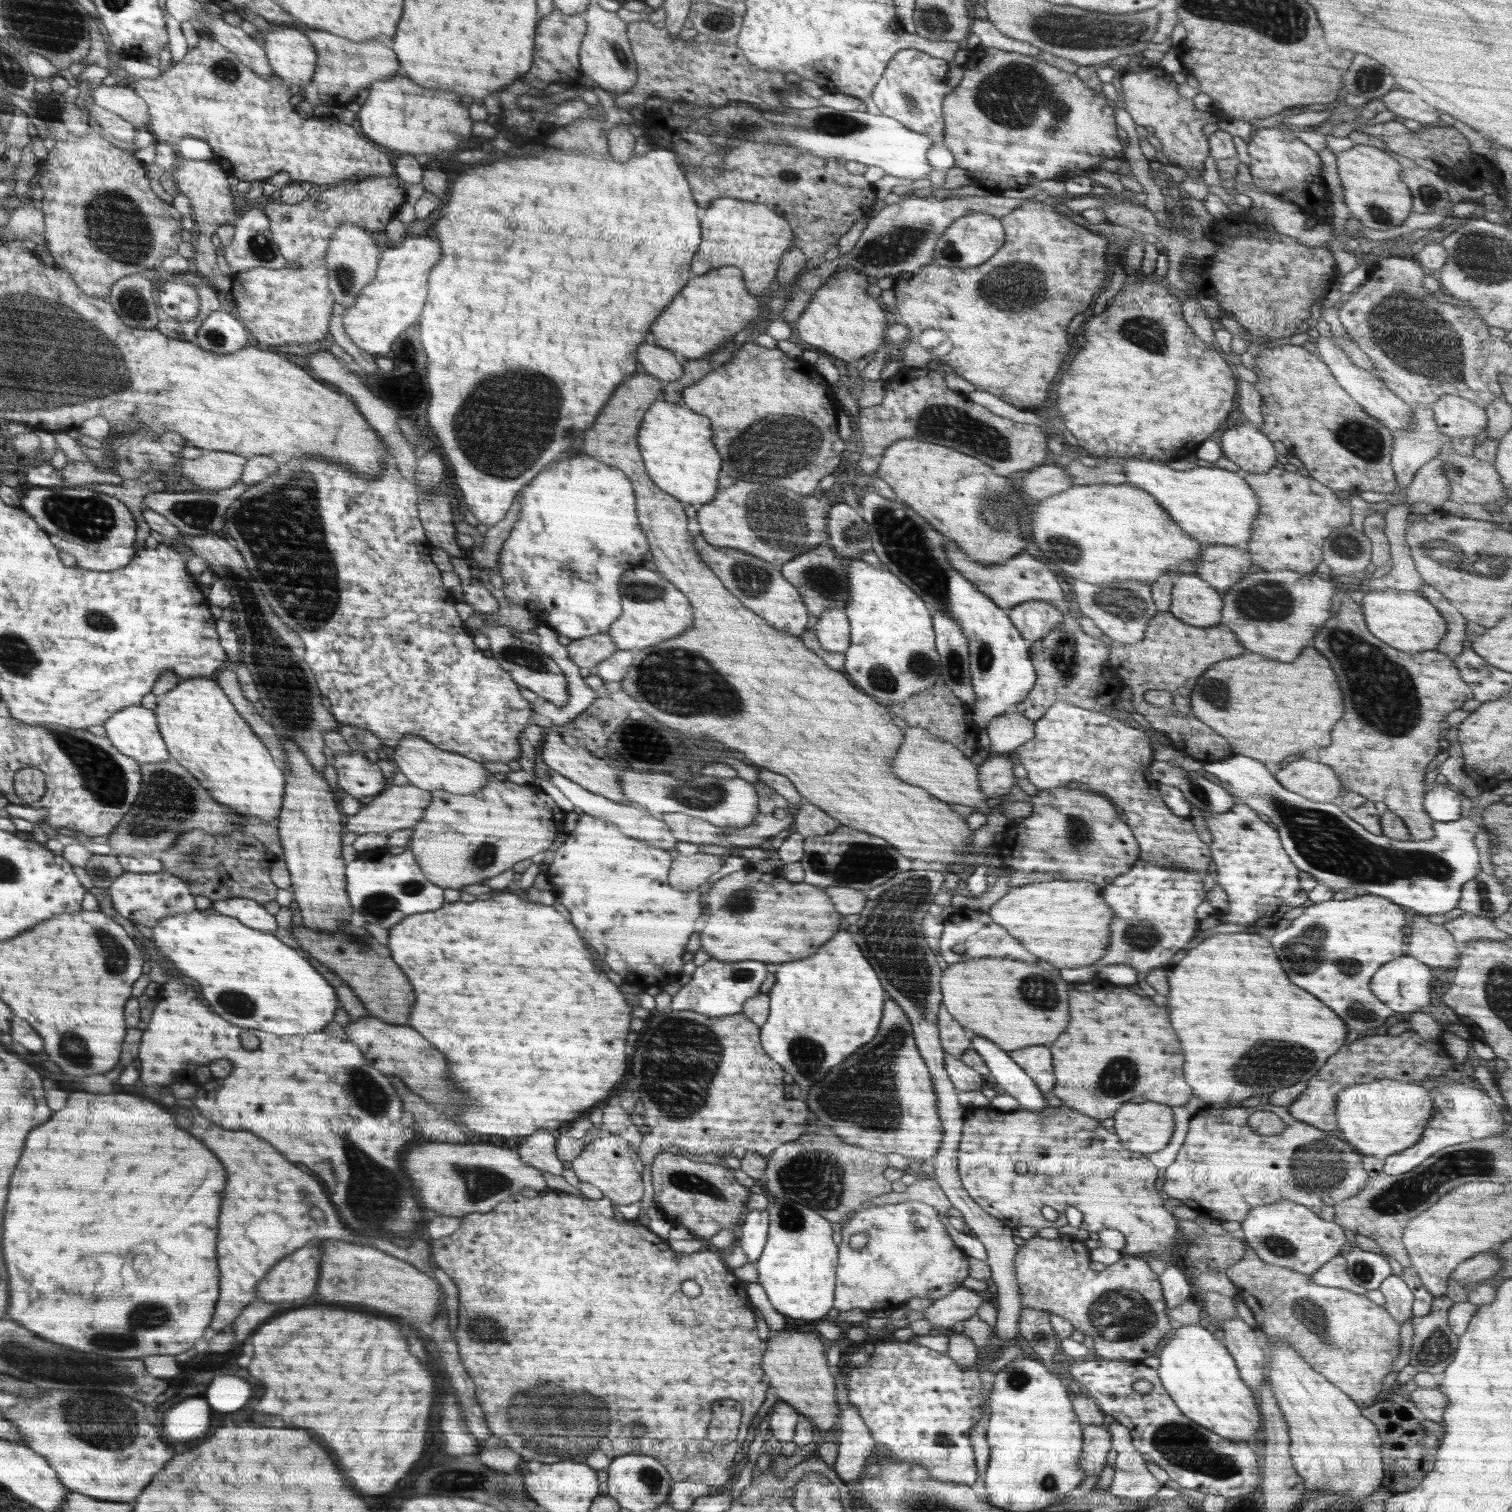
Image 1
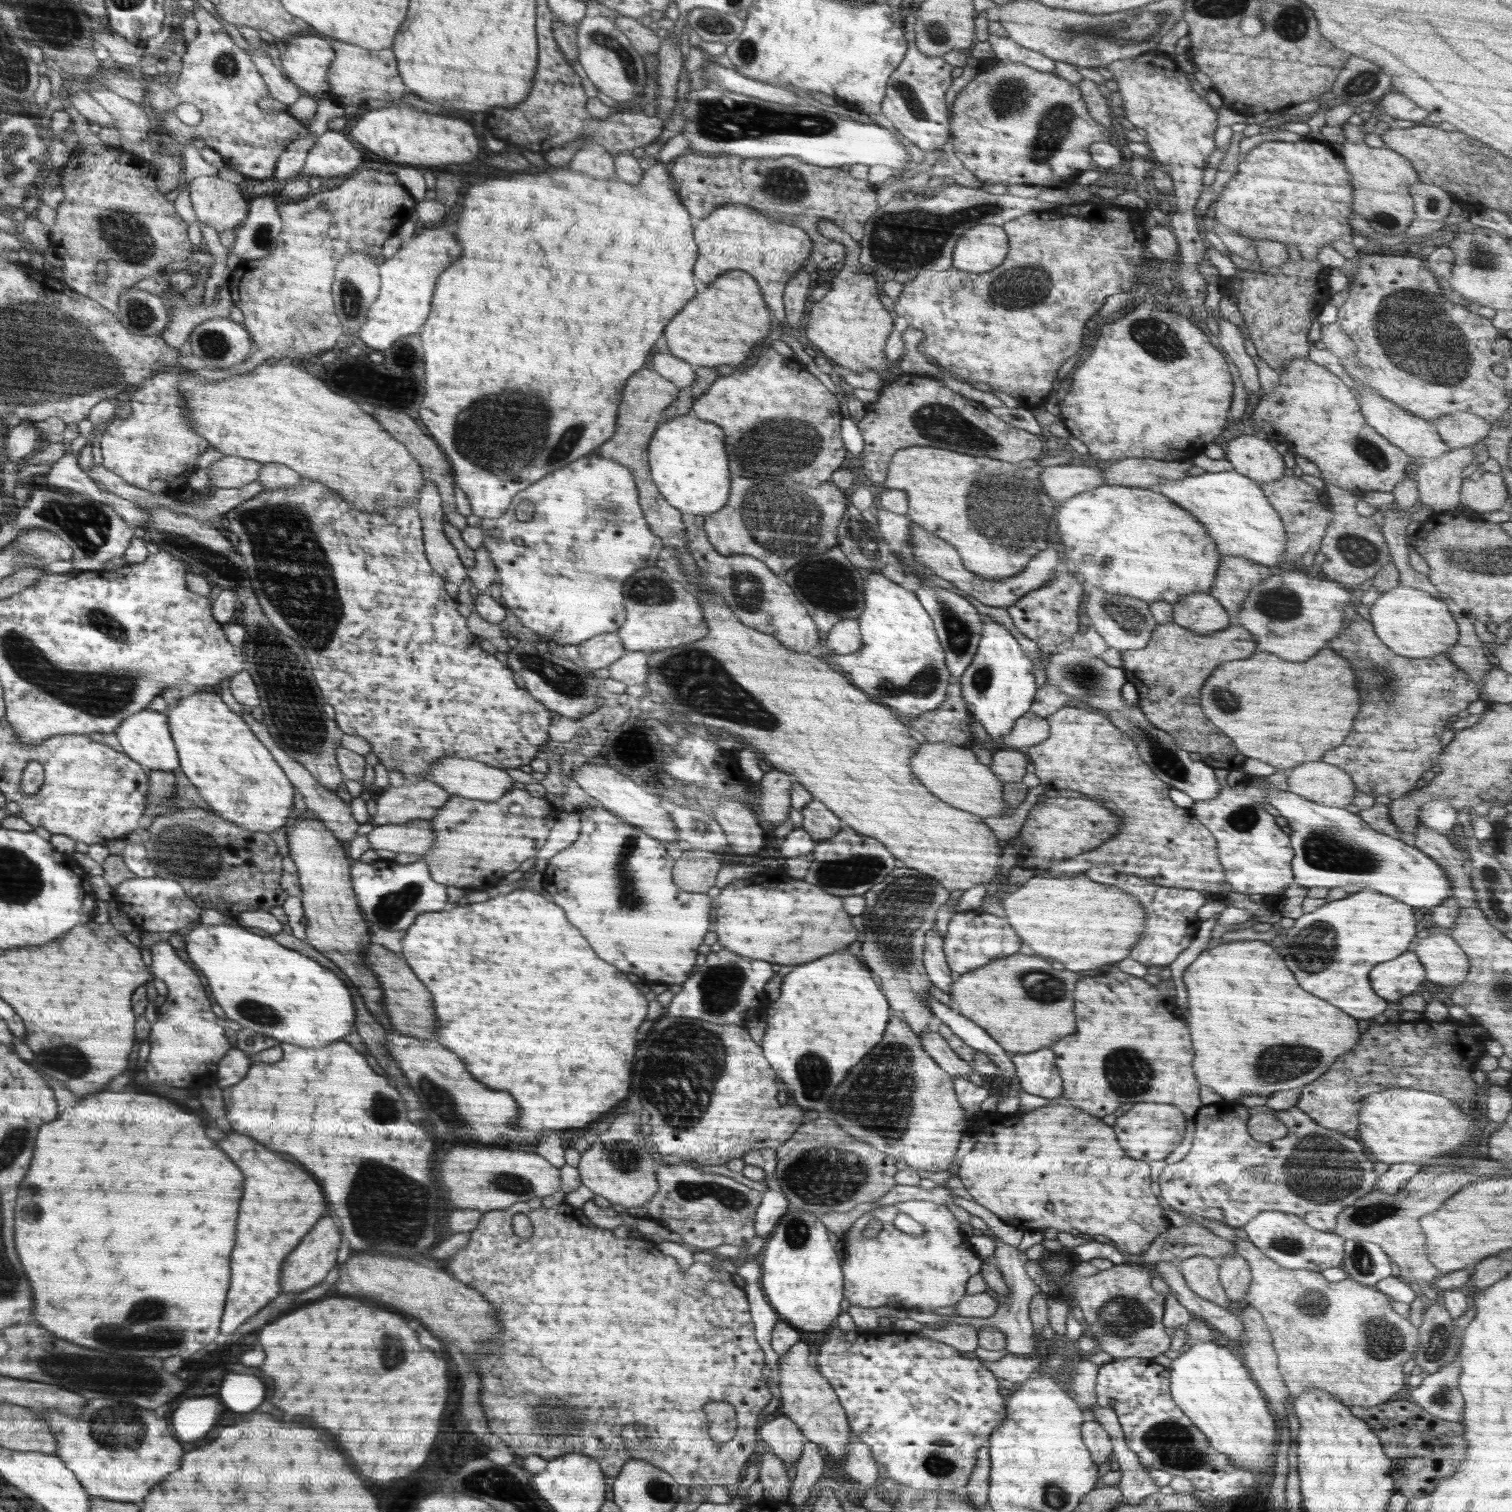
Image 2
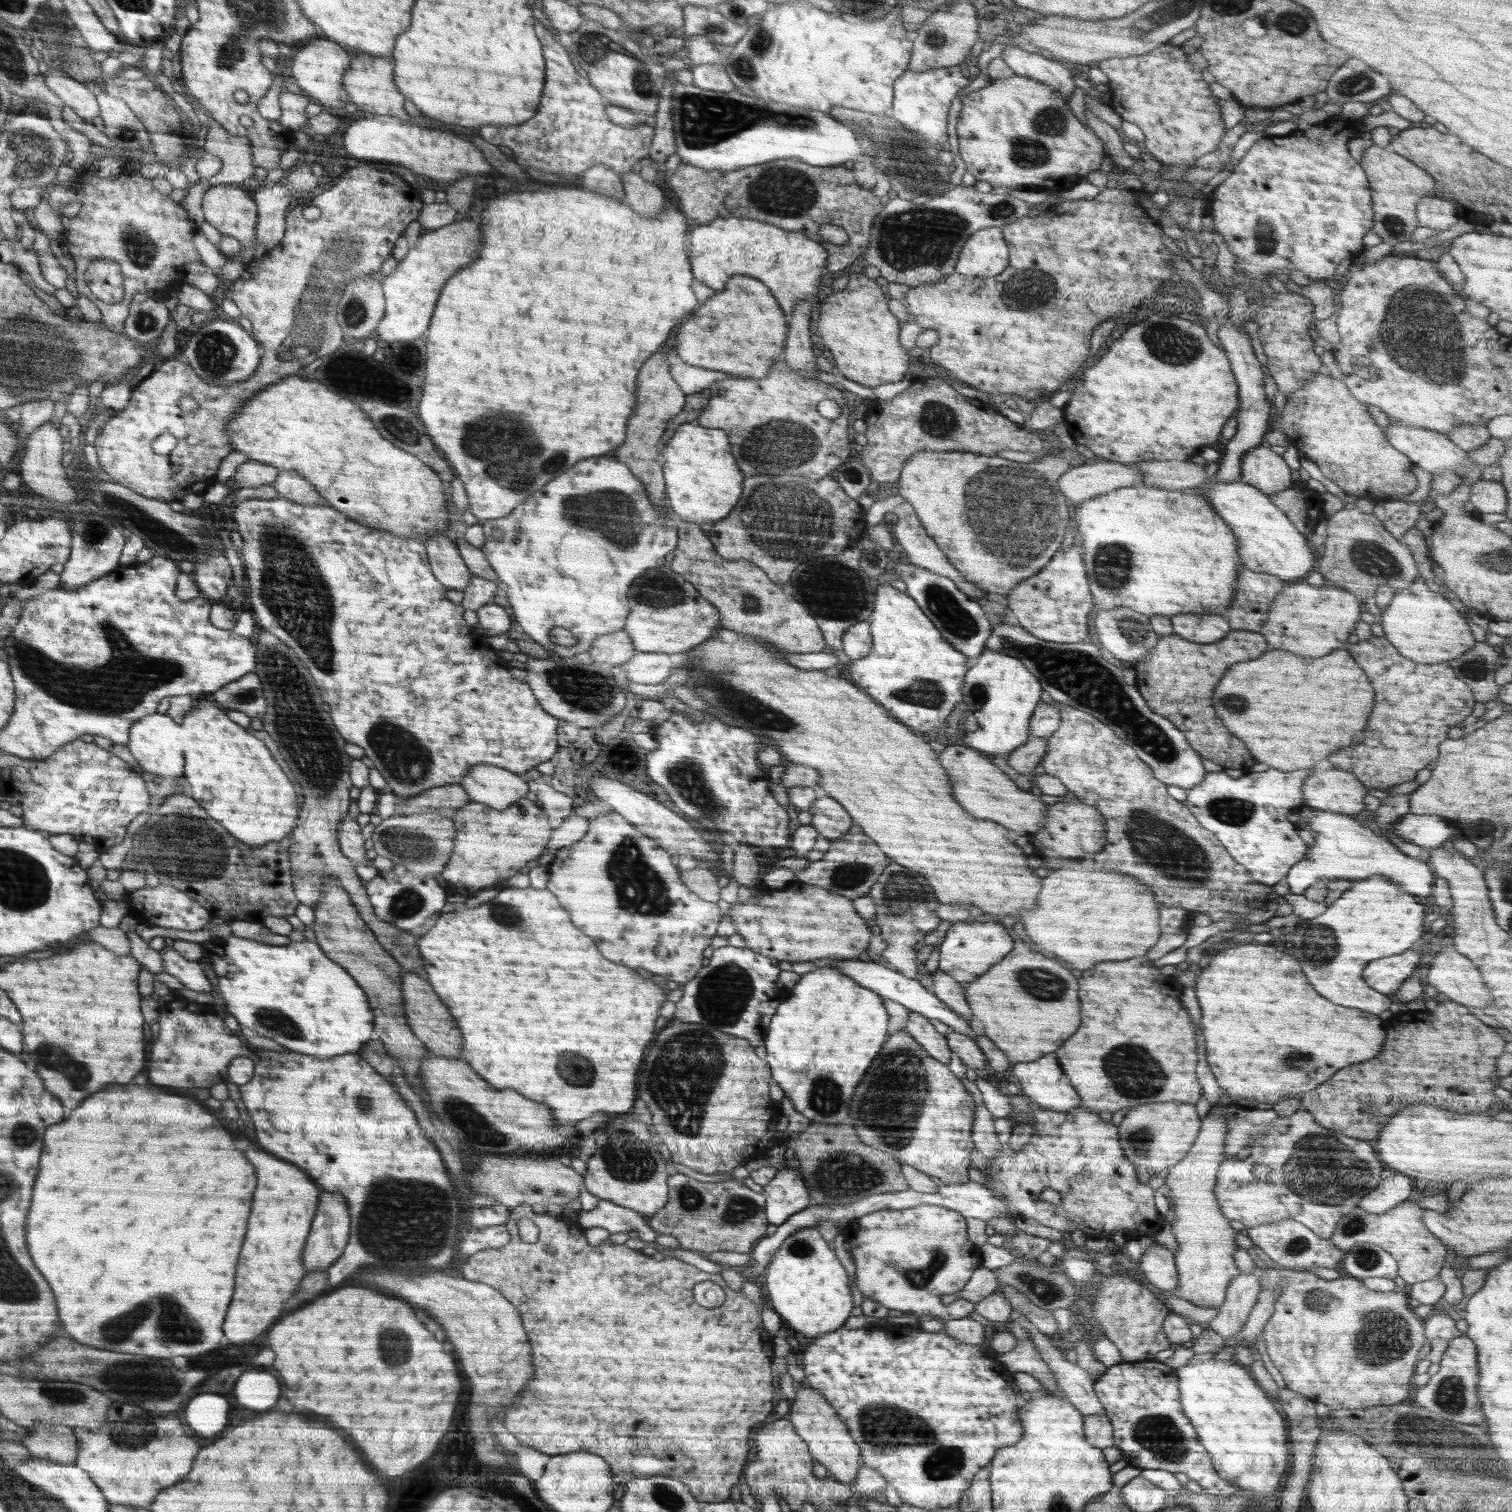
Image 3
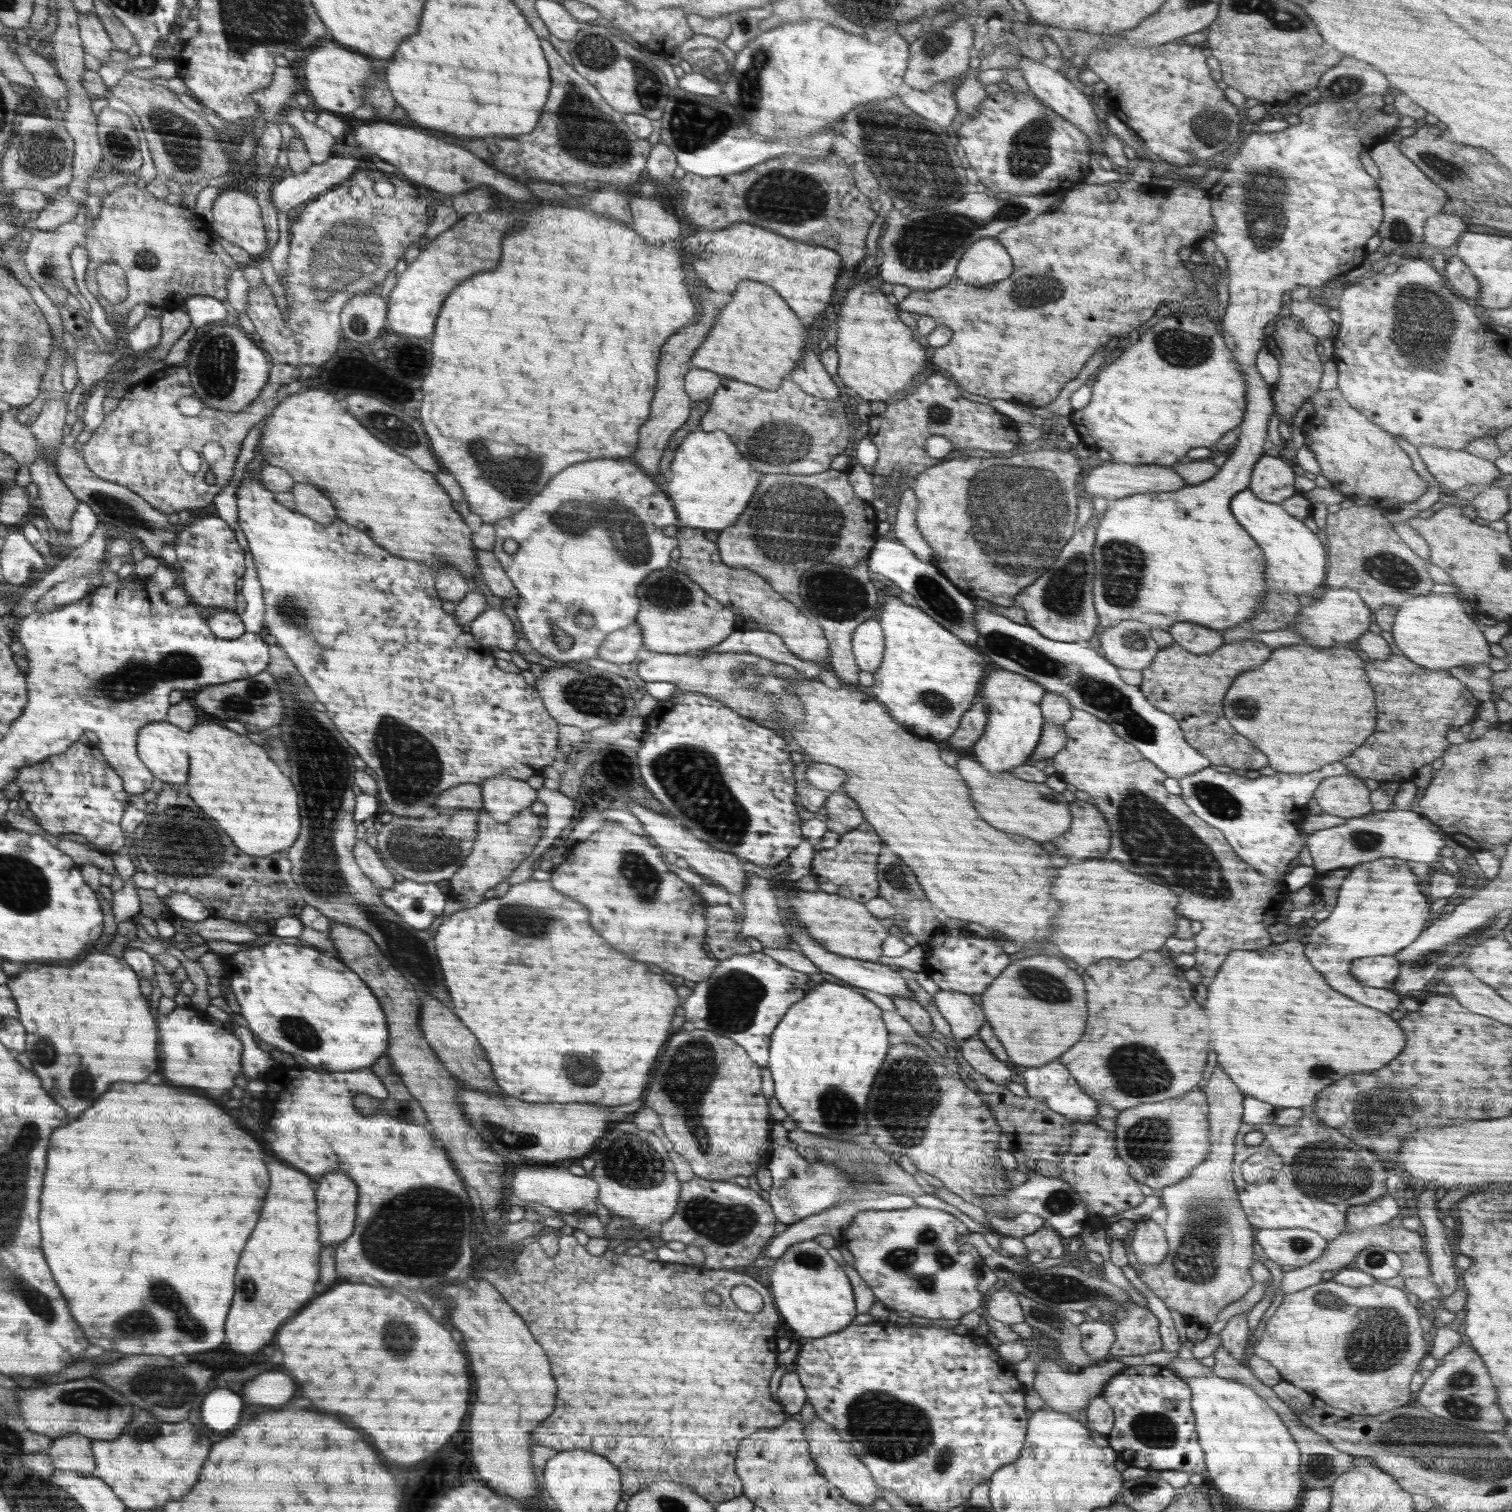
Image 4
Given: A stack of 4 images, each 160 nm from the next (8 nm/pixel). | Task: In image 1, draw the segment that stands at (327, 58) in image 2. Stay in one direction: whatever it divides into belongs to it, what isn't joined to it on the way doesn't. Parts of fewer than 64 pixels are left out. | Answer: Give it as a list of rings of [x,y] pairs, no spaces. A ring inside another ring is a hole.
[[[273,26],[262,44],[275,76],[306,88],[317,70],[317,50],[308,35],[294,28]]]

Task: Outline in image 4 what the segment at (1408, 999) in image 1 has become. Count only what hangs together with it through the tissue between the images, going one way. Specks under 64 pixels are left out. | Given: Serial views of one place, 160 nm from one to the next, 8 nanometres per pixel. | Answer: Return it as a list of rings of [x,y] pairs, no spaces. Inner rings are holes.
[[[1392,956],[1364,957],[1352,962],[1350,974],[1372,988],[1392,988],[1398,974],[1398,962]]]

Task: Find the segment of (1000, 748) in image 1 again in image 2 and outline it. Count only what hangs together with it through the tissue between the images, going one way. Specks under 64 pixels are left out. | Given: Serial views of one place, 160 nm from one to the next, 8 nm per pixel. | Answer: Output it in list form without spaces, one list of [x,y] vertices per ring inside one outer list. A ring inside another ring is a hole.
[[[1032,711],[1023,714],[1013,724],[1010,734],[1003,736],[1001,748],[1025,750],[1027,747],[1044,742],[1050,736],[1050,725]]]

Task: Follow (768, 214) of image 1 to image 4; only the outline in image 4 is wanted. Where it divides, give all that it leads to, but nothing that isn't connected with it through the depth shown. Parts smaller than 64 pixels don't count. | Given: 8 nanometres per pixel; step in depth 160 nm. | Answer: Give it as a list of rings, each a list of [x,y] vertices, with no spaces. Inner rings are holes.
[[[735,222],[720,230],[702,229],[686,238],[692,253],[691,272],[715,292],[733,294],[739,282],[752,280],[770,286],[798,314],[798,318],[820,316],[830,305],[836,279],[841,272],[842,257],[825,246],[804,244],[775,231],[746,222]]]

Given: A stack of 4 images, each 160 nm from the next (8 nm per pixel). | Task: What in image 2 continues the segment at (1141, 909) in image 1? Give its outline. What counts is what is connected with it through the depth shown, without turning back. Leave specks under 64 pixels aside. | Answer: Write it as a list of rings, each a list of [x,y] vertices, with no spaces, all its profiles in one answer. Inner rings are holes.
[[[1090,868],[1086,872],[1086,876],[1094,882],[1112,884],[1116,888],[1122,888],[1124,892],[1136,896],[1142,902],[1148,918],[1145,920],[1144,935],[1139,936],[1140,942],[1137,942],[1138,946],[1130,954],[1132,960],[1146,964],[1146,966],[1169,966],[1180,952],[1188,948],[1196,936],[1201,923],[1197,912],[1208,903],[1208,899],[1204,898],[1200,891],[1190,888],[1174,888],[1173,886],[1168,888],[1159,884],[1156,886],[1153,882],[1144,882],[1142,877],[1116,874],[1116,870],[1112,870],[1112,868]]]

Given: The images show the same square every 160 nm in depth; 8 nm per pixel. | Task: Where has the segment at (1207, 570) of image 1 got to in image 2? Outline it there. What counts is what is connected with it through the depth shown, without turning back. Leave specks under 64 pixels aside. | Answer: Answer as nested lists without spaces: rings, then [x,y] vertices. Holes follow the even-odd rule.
[[[1224,554],[1219,558],[1218,571],[1209,595],[1230,614],[1230,624],[1237,624],[1232,618],[1242,610],[1250,589],[1270,577],[1270,567],[1247,560],[1243,556]]]

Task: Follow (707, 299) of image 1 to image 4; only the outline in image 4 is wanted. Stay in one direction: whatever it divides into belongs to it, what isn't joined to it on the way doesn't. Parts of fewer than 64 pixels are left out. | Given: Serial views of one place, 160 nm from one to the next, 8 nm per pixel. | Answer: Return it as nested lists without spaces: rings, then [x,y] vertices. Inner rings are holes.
[[[739,282],[733,294],[732,302],[722,308],[716,320],[712,338],[700,346],[700,354],[692,362],[696,362],[696,368],[706,368],[764,390],[778,390],[782,378],[799,364],[808,330],[777,292],[762,282]]]

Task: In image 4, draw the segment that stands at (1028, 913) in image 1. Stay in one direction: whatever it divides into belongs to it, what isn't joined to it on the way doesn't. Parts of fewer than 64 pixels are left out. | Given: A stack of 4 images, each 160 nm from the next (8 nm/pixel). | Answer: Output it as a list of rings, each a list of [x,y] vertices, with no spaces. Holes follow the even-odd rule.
[[[1084,860],[1082,864],[1070,864],[1060,868],[1060,874],[1052,886],[1052,898],[1062,904],[1058,914],[1058,928],[1050,942],[1060,948],[1062,954],[1072,958],[1080,966],[1090,966],[1102,958],[1132,960],[1144,952],[1158,951],[1176,932],[1176,922],[1180,917],[1174,909],[1178,907],[1178,896],[1146,878],[1128,872],[1120,862],[1110,860]]]

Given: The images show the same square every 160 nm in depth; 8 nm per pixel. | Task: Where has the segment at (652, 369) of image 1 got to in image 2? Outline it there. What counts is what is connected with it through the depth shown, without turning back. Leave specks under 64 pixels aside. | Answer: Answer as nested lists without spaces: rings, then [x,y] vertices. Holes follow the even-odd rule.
[[[662,348],[654,354],[652,366],[656,366],[654,370],[658,371],[664,378],[670,379],[678,388],[687,388],[692,386],[697,380],[695,366],[688,364],[676,356],[672,355],[665,348]]]

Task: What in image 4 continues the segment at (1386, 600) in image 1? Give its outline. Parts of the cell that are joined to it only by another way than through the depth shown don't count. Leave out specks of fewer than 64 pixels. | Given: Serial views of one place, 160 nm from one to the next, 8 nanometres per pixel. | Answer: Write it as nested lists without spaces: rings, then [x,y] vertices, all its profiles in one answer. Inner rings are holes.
[[[1433,593],[1407,600],[1397,609],[1391,630],[1404,657],[1428,670],[1447,670],[1465,664],[1489,664],[1489,642],[1482,627],[1464,612],[1462,600],[1454,594]]]

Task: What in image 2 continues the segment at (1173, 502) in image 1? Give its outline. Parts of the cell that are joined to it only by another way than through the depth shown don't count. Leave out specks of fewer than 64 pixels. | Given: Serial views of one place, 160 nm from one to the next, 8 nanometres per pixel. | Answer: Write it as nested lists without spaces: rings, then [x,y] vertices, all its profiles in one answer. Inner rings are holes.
[[[1233,468],[1229,471],[1189,475],[1183,480],[1161,480],[1151,487],[1184,507],[1214,539],[1221,555],[1243,556],[1264,566],[1280,566],[1287,538],[1283,522],[1260,485]]]

